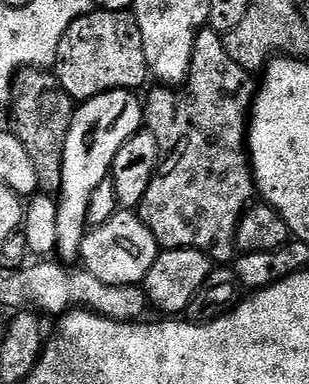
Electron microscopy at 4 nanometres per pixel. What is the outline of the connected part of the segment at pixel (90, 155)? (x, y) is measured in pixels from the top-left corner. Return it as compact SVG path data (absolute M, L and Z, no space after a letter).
M127 88L110 90L83 101L72 113L70 134L66 134L66 150L62 158L62 182L58 206L58 242L55 255L64 262L80 259L80 247L90 230L88 211L90 198L102 182L109 179L112 163L120 147L136 132L145 127L141 97Z

